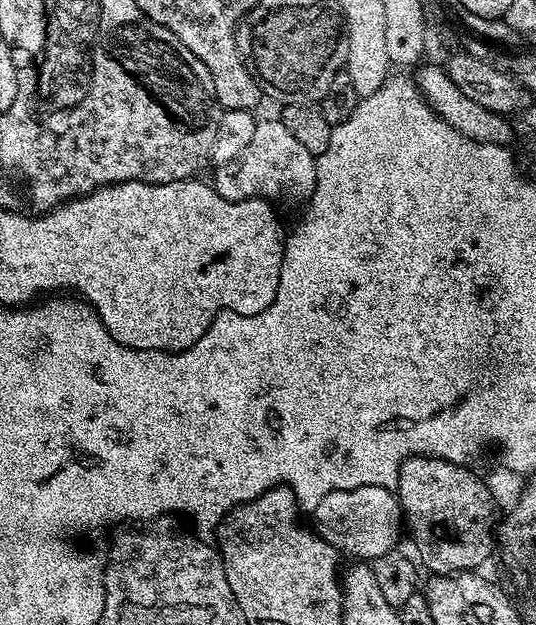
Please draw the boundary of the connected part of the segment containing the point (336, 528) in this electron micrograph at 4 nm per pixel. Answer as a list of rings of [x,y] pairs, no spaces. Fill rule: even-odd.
[[[359,486],[351,490],[335,490],[327,494],[323,499],[312,508],[311,521],[312,527],[317,535],[323,537],[332,548],[336,548],[338,553],[345,552],[349,558],[356,558],[361,562],[372,562],[379,559],[383,554],[394,551],[398,547],[397,539],[403,536],[403,513],[401,504],[397,501],[396,495],[388,488],[379,486]]]

